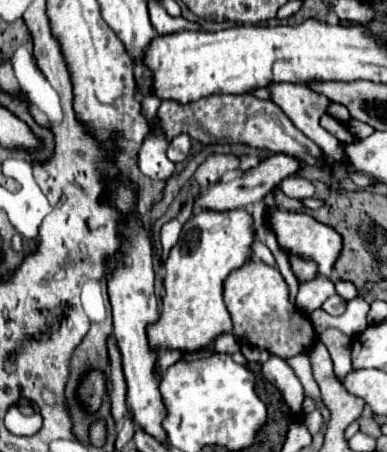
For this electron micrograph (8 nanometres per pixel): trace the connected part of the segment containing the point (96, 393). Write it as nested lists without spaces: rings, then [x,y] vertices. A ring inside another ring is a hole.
[[[94,370],[80,384],[80,390],[78,390],[80,402],[86,404],[90,408],[90,412],[98,412],[104,390],[106,390],[106,380],[104,380],[104,376],[98,370]]]

